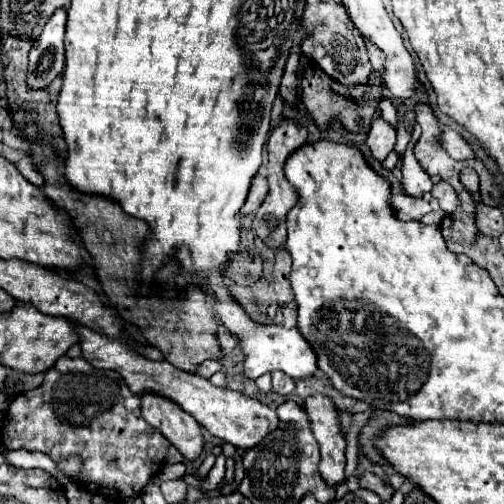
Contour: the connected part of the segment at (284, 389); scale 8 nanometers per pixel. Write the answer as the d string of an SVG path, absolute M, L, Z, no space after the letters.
M274 371L272 373L272 391L278 393L278 395L288 395L294 391L294 379L292 377L286 377L284 373L278 373Z

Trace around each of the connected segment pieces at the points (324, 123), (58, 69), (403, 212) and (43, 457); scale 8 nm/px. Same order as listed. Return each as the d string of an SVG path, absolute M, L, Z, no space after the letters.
M366 45L368 55L370 55L370 63L374 67L372 77L370 77L370 87L368 85L358 85L358 87L344 87L338 85L334 81L330 81L326 75L322 75L322 71L318 69L318 65L310 65L306 67L306 73L302 75L302 97L304 97L304 105L308 107L308 113L312 115L312 119L316 121L316 125L320 129L328 127L330 119L338 119L344 127L348 127L352 133L366 137L366 133L370 131L370 123L374 113L378 113L378 103L380 103L380 71L382 71L382 53L378 53L378 49L374 49L372 45Z
M58 9L30 49L28 77L30 89L46 89L64 69L64 27L66 11Z
M392 187L392 197L390 197L390 207L394 211L394 215L400 221L412 221L412 219L420 219L422 215L430 213L430 203L424 199L414 201L414 197L406 197L406 193L402 193L402 187Z
M6 451L4 453L8 457L10 463L14 463L20 469L30 469L30 467L40 467L40 469L50 469L50 473L54 473L58 477L58 481L62 481L62 485L66 485L68 481L64 481L64 477L60 477L60 473L56 471L56 463L46 455L46 453L30 453L30 451Z

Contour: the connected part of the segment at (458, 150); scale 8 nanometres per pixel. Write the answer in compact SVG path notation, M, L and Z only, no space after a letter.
M442 129L440 133L440 145L446 149L446 153L456 159L456 161L464 161L464 159L474 159L474 151L472 147L452 129Z

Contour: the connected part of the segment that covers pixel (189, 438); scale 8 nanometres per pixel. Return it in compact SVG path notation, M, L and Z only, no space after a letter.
M144 393L142 417L158 429L184 455L184 459L194 461L200 457L204 449L202 427L192 415L178 409L178 405L172 405L172 401L166 401L160 395Z

